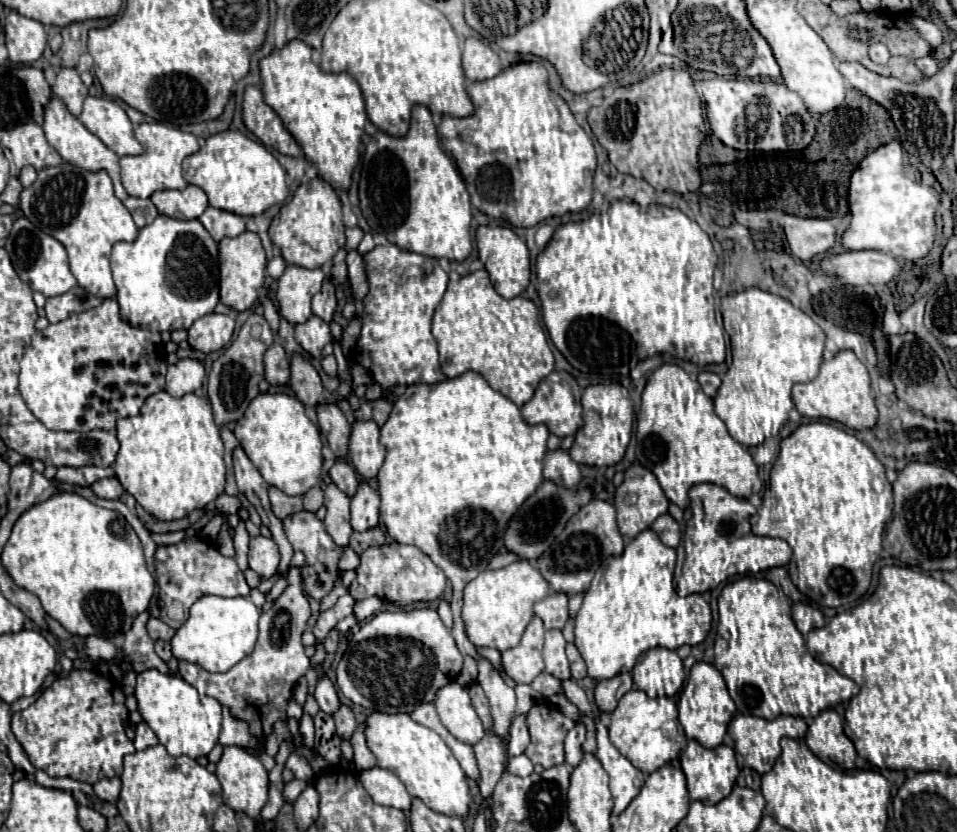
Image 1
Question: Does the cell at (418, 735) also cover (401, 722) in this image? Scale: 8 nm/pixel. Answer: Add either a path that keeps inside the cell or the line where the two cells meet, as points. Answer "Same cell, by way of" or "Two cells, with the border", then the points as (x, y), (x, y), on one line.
Same cell, by way of (411, 727)

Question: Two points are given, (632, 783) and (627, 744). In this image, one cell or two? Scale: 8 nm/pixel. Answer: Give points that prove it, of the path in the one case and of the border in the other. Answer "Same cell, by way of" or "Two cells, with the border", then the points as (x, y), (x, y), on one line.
Two cells, with the border (609, 728), (610, 741), (618, 748), (618, 751), (634, 767), (647, 774)

